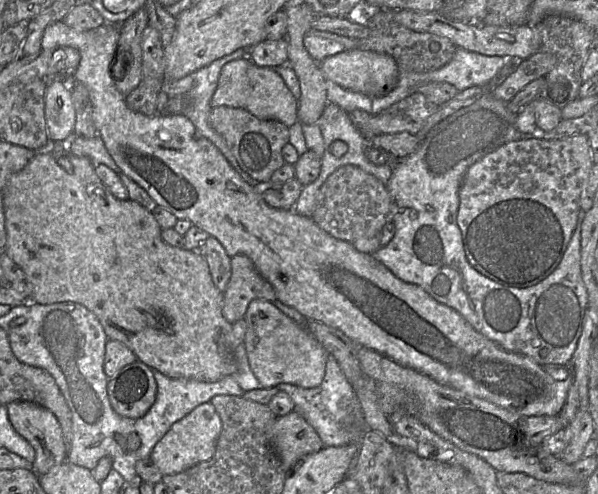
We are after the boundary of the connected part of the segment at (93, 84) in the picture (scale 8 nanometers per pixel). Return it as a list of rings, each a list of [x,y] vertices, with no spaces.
[[[58,21],[50,24],[45,29],[41,42],[41,50],[50,50],[58,47],[68,46],[75,48],[80,52],[81,58],[78,67],[70,76],[67,77],[71,77],[75,84],[81,83],[87,88],[92,103],[92,118],[97,130],[97,135],[103,140],[107,151],[119,169],[126,176],[141,186],[155,201],[156,205],[167,209],[179,220],[189,220],[192,223],[192,226],[199,227],[208,236],[216,238],[221,243],[229,257],[234,257],[236,255],[244,255],[248,257],[261,276],[272,285],[276,299],[297,310],[301,315],[305,316],[308,321],[316,321],[326,326],[339,329],[348,338],[360,346],[382,354],[403,367],[413,369],[440,384],[450,386],[468,395],[485,399],[523,418],[530,416],[559,415],[566,401],[570,386],[573,382],[572,372],[570,370],[570,361],[569,367],[566,365],[557,364],[540,364],[530,357],[503,349],[495,342],[477,332],[454,309],[437,302],[421,287],[415,284],[406,283],[397,278],[386,266],[377,261],[372,254],[359,252],[350,243],[336,239],[329,235],[314,222],[312,217],[299,215],[291,209],[283,210],[270,207],[258,192],[256,183],[252,182],[250,178],[243,172],[236,170],[226,159],[223,153],[216,147],[216,145],[198,133],[195,125],[184,114],[155,113],[152,116],[147,116],[131,110],[126,104],[126,96],[117,89],[115,81],[112,80],[112,71],[110,69],[112,59],[113,57],[116,57],[115,54],[117,53],[116,51],[119,42],[120,25],[121,24],[103,24],[88,31],[77,31],[67,26],[63,21]]]

